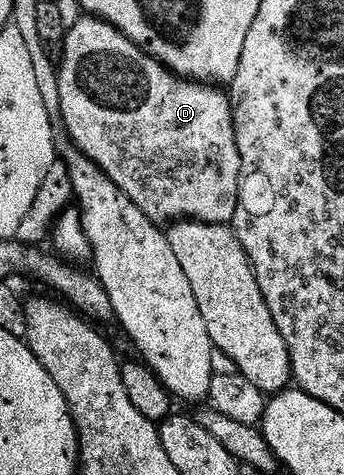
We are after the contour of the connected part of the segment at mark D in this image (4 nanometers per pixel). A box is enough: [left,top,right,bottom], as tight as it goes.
[58,17,241,225]

